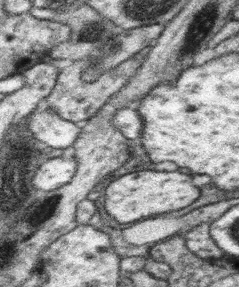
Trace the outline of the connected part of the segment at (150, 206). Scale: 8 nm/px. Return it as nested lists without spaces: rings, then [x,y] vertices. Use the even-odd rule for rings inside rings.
[[[141,170],[141,172],[131,172],[125,176],[119,176],[115,182],[107,184],[103,193],[105,194],[104,207],[107,214],[121,224],[129,224],[129,222],[133,224],[161,214],[179,213],[182,208],[195,202],[200,195],[199,188],[191,184],[189,174],[153,172],[153,170]]]

